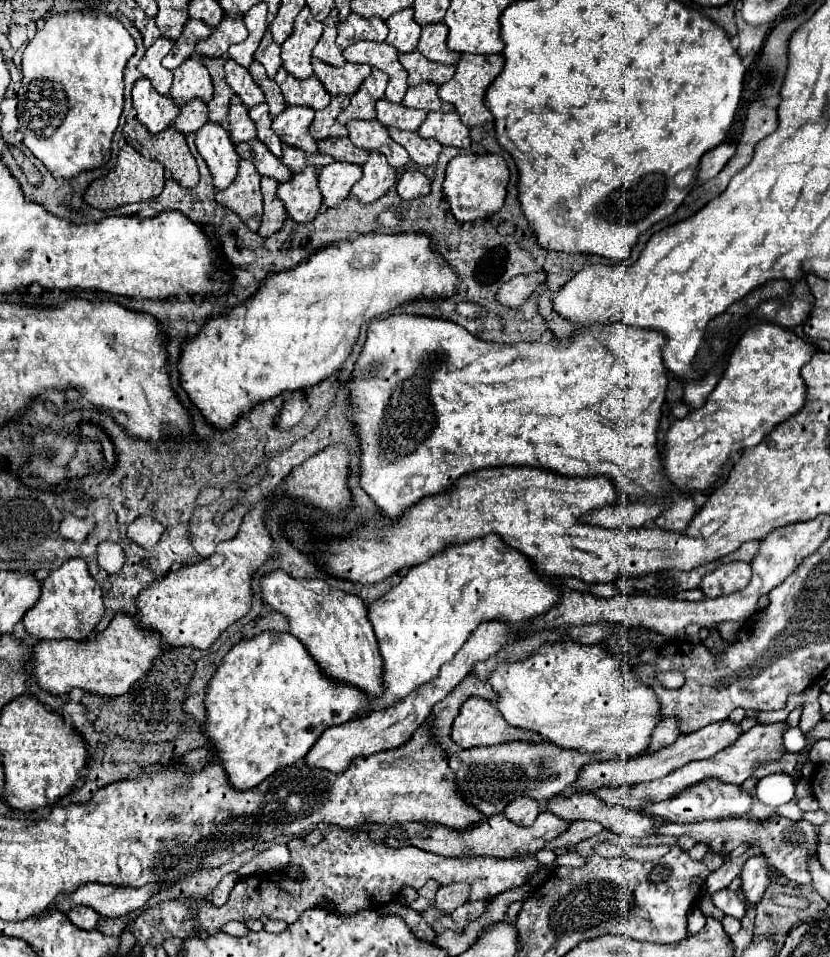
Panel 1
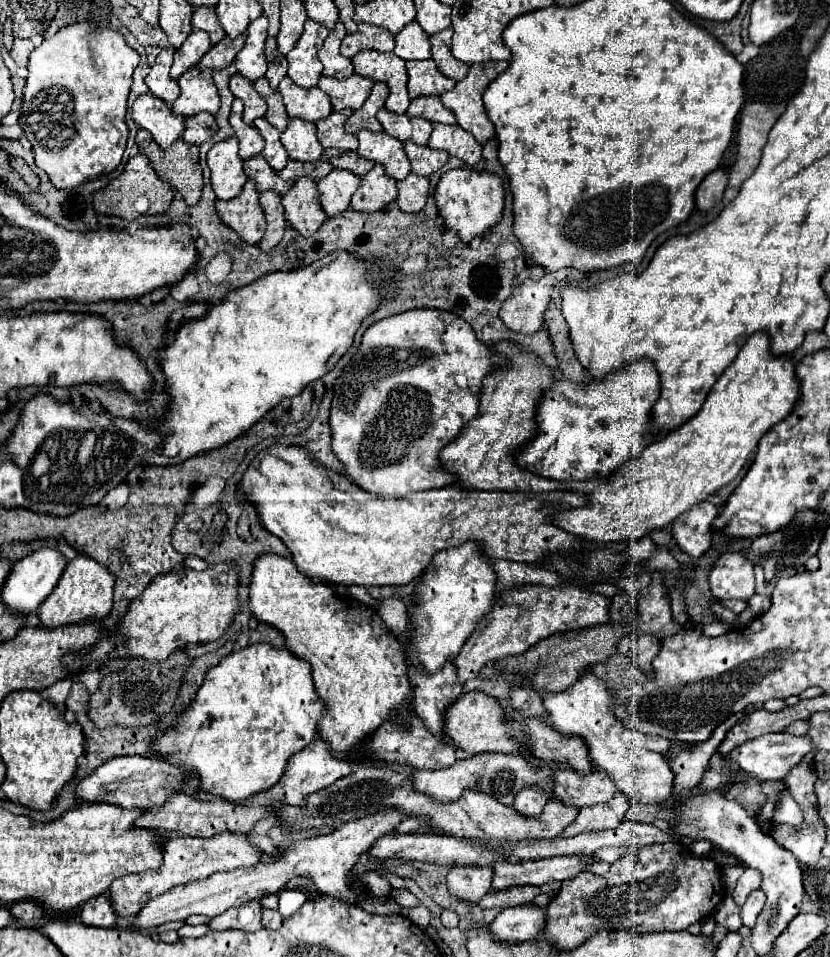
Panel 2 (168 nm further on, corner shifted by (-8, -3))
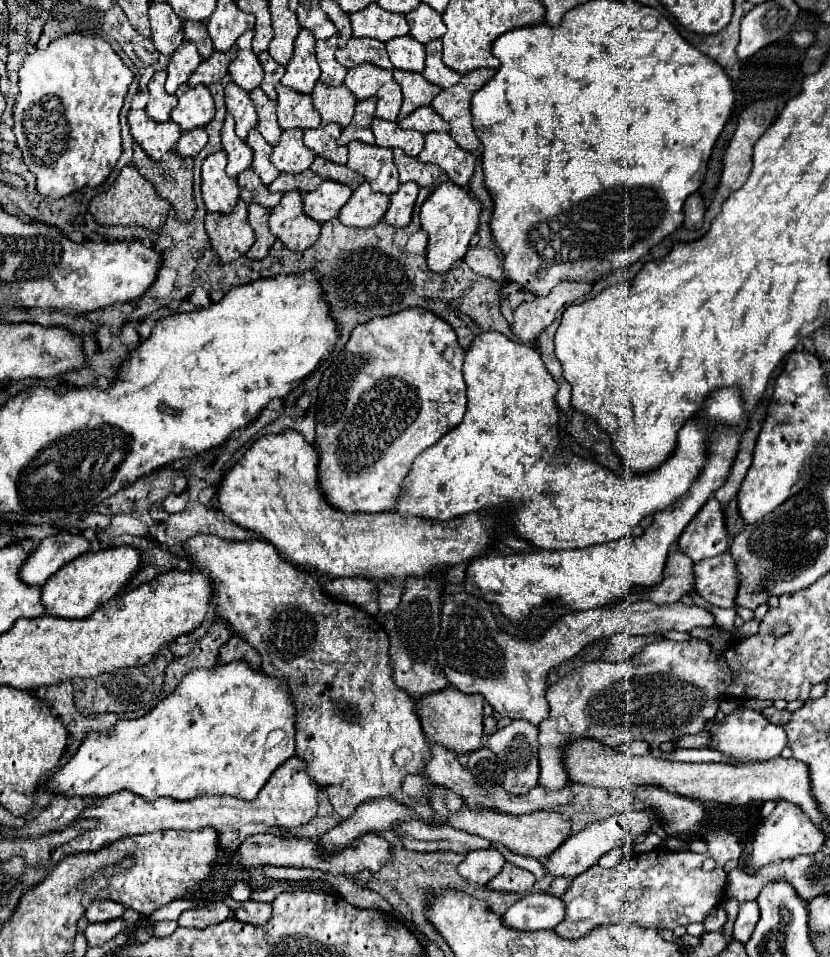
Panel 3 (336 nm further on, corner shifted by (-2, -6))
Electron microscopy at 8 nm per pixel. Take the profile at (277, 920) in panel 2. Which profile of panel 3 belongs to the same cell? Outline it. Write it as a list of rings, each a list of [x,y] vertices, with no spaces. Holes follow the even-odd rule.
[[[246,901],[238,911],[234,911],[236,919],[250,925],[266,925],[272,917],[272,903],[258,903],[258,901]]]

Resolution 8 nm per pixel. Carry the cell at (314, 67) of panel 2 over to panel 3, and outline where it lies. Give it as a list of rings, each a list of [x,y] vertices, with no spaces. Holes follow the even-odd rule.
[[[302,29],[294,43],[294,55],[286,65],[282,83],[298,93],[310,93],[320,77],[320,67],[314,57],[314,35],[308,29]]]

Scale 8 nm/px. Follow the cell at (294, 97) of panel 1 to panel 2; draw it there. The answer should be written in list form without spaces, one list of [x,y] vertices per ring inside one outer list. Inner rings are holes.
[[[288,76],[280,82],[278,86],[282,98],[284,98],[284,106],[290,118],[302,118],[308,122],[318,122],[326,116],[332,114],[332,106],[328,96],[318,88],[300,88],[296,86]]]

